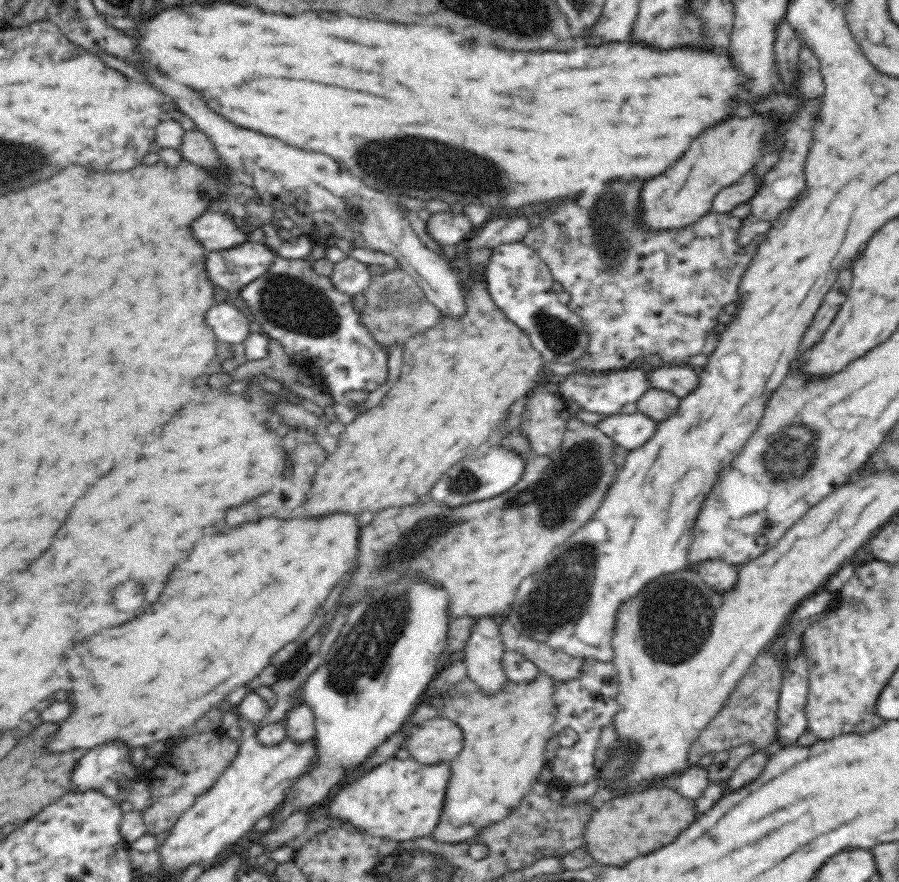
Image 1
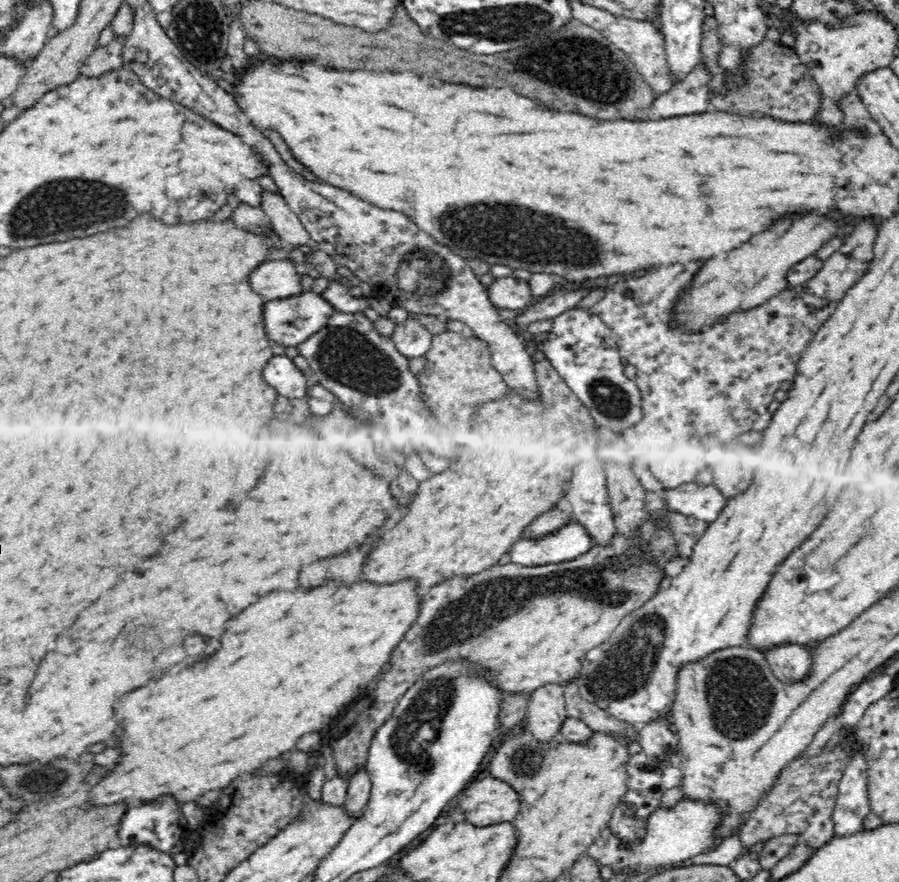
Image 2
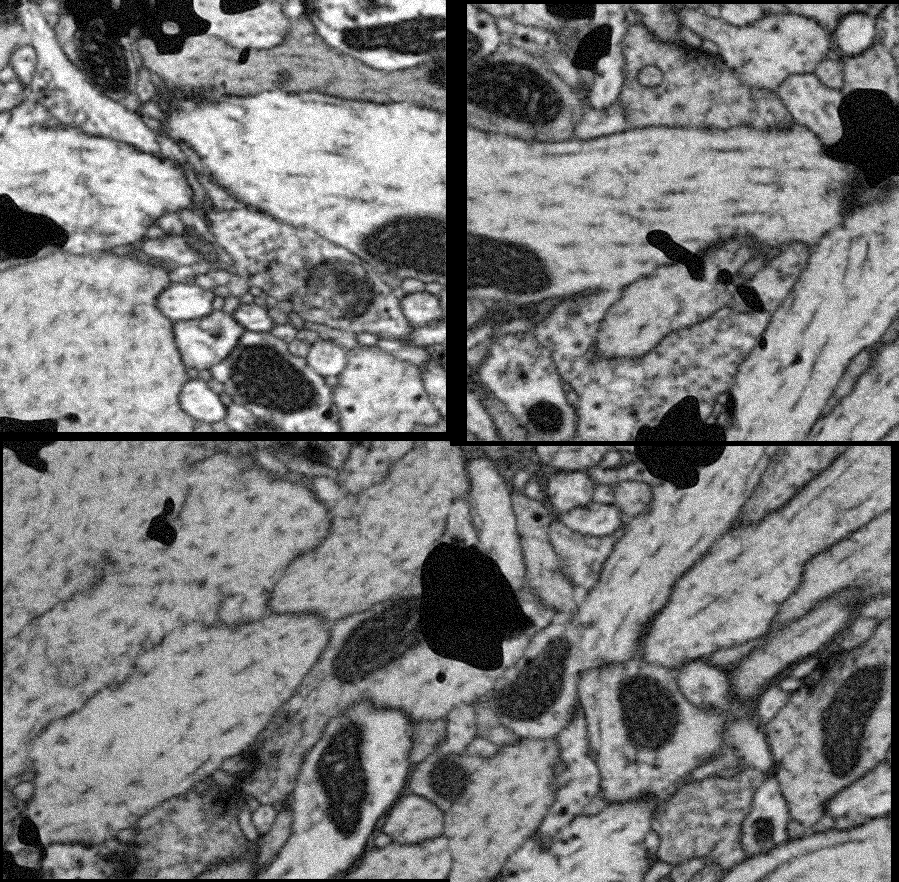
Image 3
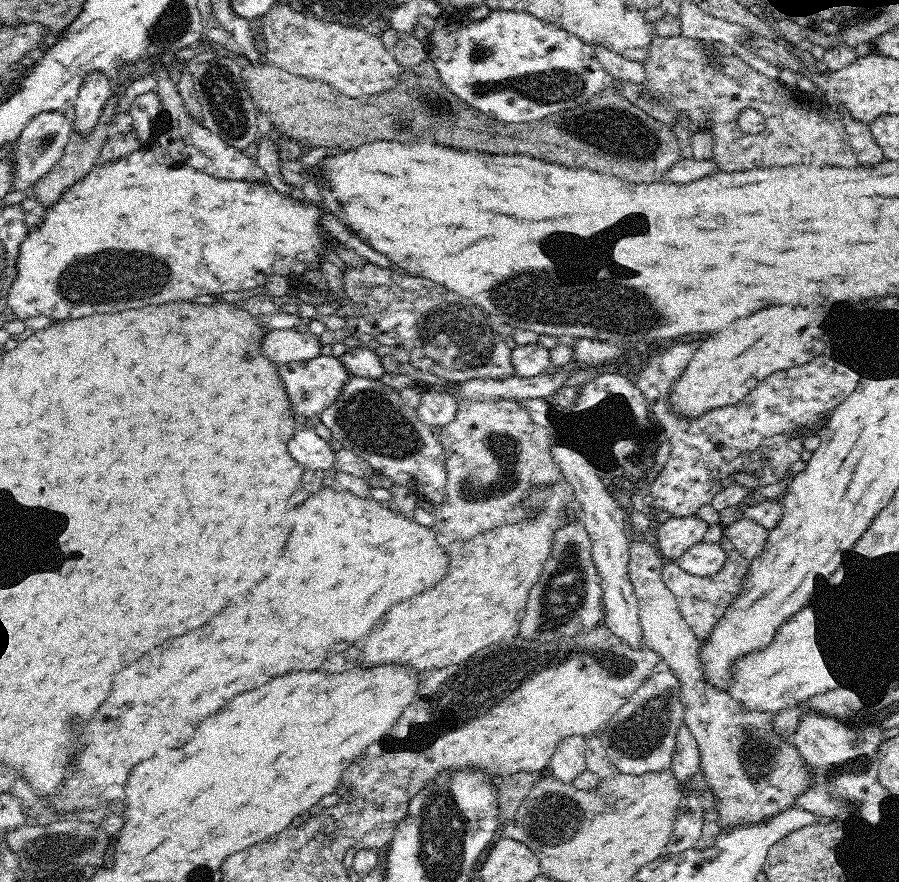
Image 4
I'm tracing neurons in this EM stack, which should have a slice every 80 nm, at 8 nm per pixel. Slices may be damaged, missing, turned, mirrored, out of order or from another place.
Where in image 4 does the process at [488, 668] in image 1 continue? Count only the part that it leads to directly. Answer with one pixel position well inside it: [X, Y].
[570, 757]

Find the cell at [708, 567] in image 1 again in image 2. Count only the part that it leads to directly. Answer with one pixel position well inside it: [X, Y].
[792, 664]

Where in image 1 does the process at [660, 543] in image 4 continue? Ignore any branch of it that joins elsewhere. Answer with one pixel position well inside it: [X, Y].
[606, 394]

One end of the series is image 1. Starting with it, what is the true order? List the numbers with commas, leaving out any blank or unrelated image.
1, 2, 3, 4

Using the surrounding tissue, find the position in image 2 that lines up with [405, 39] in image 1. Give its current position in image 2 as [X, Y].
[482, 99]

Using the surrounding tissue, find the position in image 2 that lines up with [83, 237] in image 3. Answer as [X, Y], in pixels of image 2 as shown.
[171, 210]

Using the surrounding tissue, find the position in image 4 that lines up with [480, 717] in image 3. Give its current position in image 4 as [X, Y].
[590, 753]

